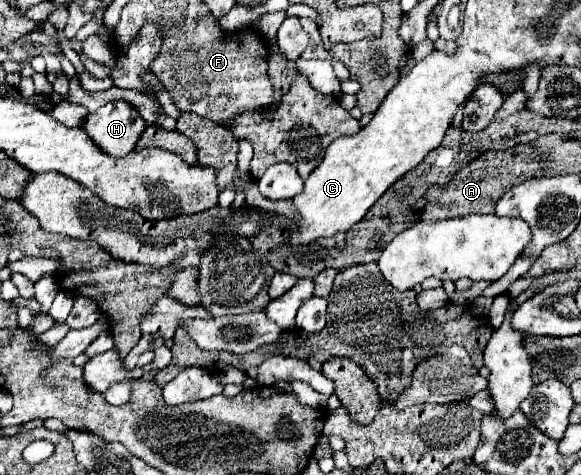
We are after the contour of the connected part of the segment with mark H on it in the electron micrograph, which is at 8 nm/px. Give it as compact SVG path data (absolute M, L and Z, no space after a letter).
M115 100L87 114L83 128L87 136L107 154L127 156L135 150L137 138L141 138L147 122L133 104Z

